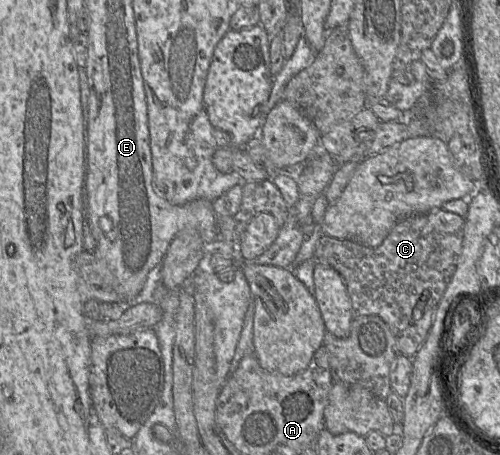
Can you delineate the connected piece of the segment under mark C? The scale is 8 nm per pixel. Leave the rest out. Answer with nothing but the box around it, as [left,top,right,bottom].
[314,208,464,358]

